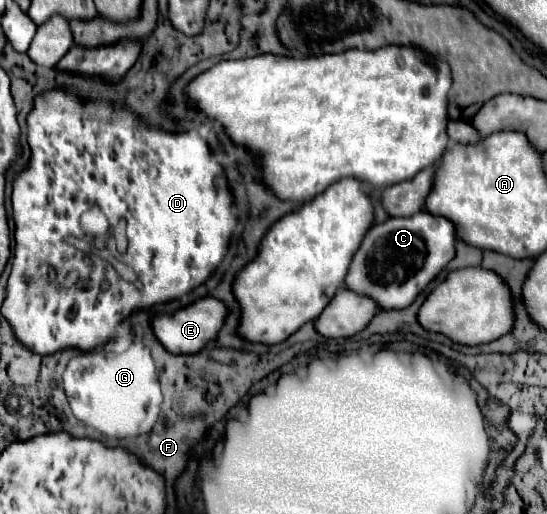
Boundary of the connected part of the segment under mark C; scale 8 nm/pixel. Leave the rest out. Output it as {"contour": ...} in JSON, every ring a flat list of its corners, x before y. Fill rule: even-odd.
{"contour":[[427,210,409,218,389,218,375,224,365,236,361,248,353,256,351,270,345,278,345,286,371,296,385,308,407,308,419,292,455,258,457,226,443,216,435,216]]}

